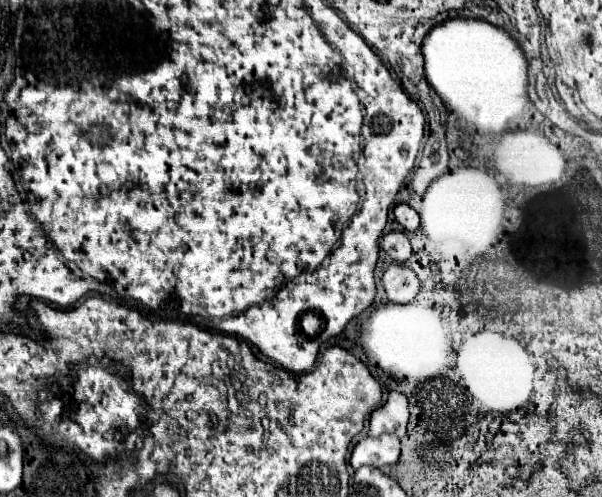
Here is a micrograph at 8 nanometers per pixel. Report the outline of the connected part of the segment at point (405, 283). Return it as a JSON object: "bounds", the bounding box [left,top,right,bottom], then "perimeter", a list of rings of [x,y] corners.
{"bounds":[382,264,420,304],"perimeter":[[[390,264],[382,276],[382,284],[388,300],[398,304],[408,304],[420,290],[420,280],[412,268],[402,264]]]}

